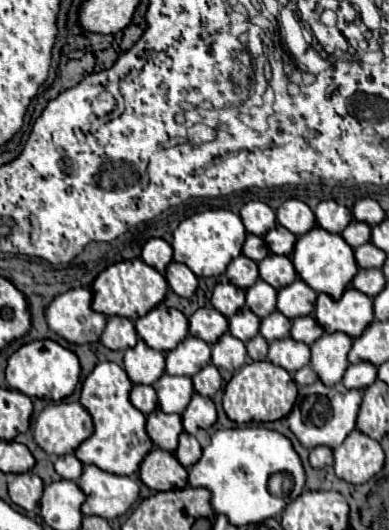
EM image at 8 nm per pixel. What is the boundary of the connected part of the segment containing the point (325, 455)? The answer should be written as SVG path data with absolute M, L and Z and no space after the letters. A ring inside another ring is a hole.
M314 448L310 452L310 464L312 468L324 468L324 466L332 466L332 450L330 448Z

